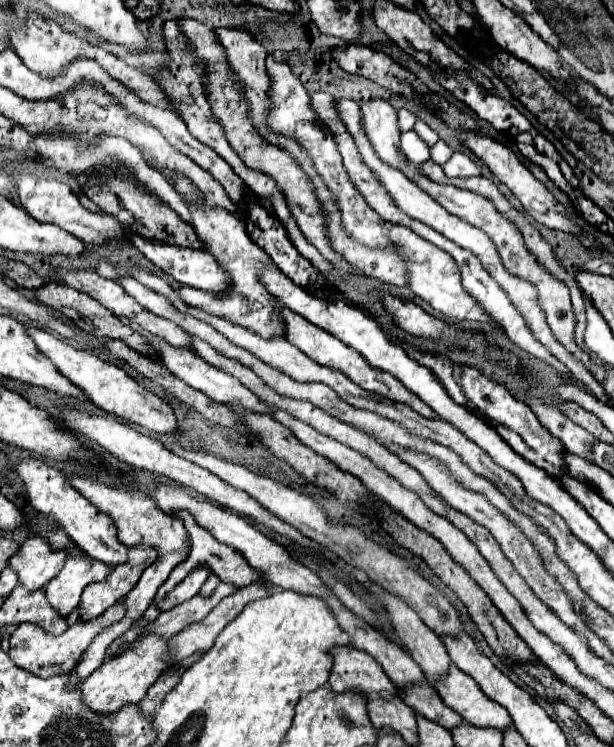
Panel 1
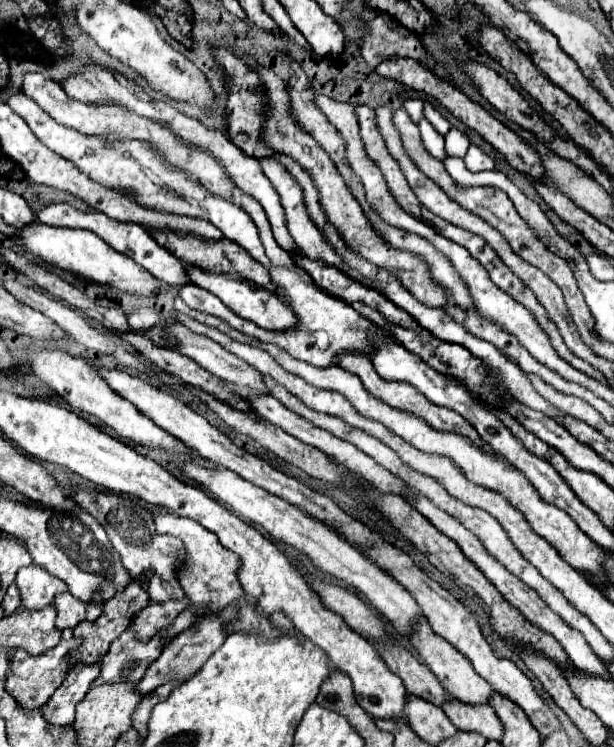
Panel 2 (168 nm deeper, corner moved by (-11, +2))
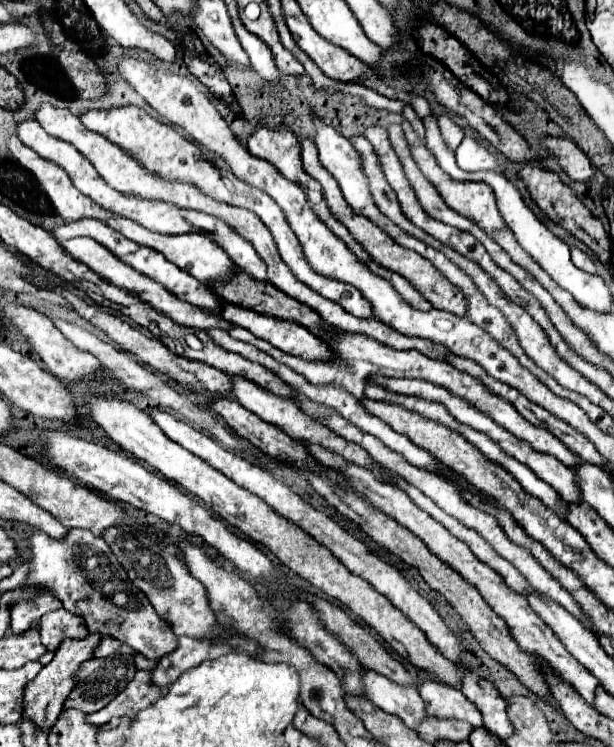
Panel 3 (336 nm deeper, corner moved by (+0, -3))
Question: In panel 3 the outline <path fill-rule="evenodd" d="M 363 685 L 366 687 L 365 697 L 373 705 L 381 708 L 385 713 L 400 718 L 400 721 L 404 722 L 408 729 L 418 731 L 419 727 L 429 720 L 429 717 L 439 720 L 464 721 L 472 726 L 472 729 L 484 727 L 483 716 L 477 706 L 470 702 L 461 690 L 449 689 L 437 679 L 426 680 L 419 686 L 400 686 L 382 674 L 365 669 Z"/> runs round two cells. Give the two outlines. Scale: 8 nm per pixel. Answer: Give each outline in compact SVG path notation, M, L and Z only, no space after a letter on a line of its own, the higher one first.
M365 669L363 685L366 687L365 697L373 705L393 714L415 731L429 720L426 705L422 701L418 686L400 686L382 674Z
M426 680L418 686L429 717L439 720L464 721L472 729L484 727L483 716L461 690L449 689L439 680Z

